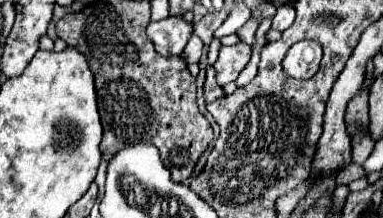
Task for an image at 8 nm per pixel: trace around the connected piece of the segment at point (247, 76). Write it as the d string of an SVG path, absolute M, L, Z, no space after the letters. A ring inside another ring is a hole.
M256 42L254 49L252 49L252 57L246 67L239 74L236 79L237 87L243 87L249 84L257 74L258 63L260 61L260 53L262 48L267 44L267 42Z

